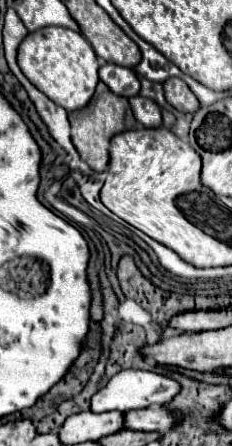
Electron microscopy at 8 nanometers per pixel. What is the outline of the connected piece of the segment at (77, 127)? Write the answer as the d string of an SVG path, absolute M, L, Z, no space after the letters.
M103 82L97 84L97 92L91 98L91 102L85 106L85 110L75 110L69 112L69 122L71 122L71 138L73 144L79 152L79 156L97 172L105 172L109 166L109 142L115 134L133 130L137 126L137 120L131 112L131 106L127 98L113 94Z

